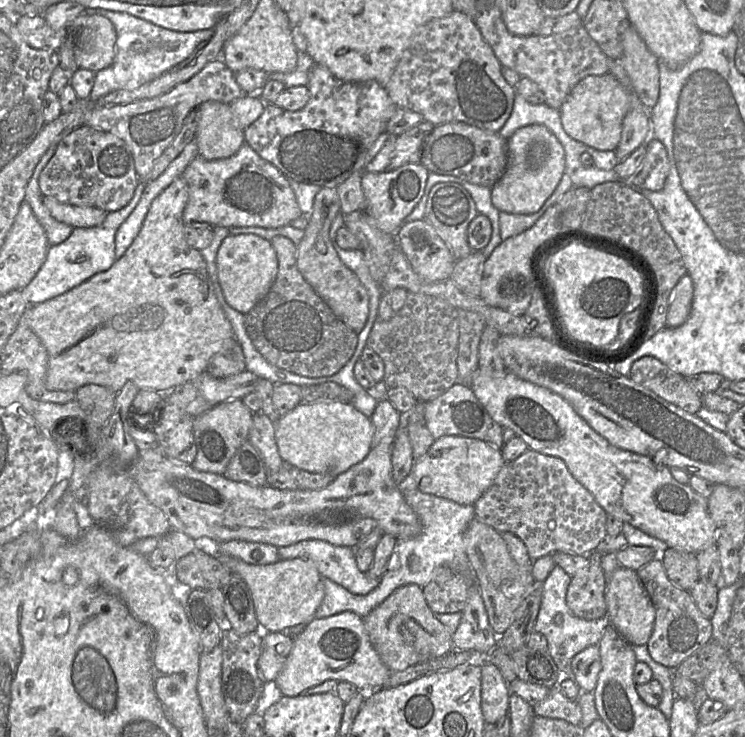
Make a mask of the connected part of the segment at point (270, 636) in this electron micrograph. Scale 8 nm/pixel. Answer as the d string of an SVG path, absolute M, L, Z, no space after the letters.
M266 632L261 638L258 674L264 682L276 679L292 650L293 639L282 632Z

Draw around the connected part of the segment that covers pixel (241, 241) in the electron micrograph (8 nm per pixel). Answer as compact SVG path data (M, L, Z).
M253 234L225 237L216 255L216 265L225 301L243 315L266 296L278 272L278 260L271 243Z

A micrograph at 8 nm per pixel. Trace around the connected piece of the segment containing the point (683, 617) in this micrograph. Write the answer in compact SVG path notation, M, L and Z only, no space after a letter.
M655 557L636 572L655 608L654 627L647 643L648 652L654 661L675 670L712 639L710 619L701 614L689 591L675 586L669 580L660 557Z

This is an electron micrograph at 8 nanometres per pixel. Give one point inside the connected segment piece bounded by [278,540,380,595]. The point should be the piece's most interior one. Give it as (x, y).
(338, 564)

